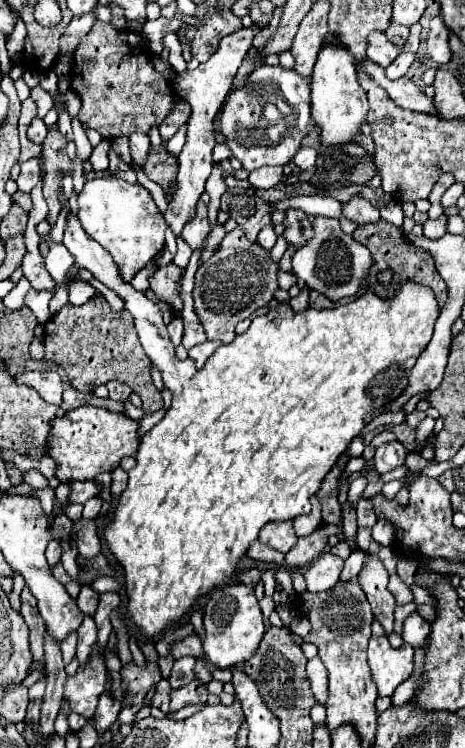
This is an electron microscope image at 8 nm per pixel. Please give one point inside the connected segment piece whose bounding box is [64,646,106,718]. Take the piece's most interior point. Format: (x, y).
(82, 690)

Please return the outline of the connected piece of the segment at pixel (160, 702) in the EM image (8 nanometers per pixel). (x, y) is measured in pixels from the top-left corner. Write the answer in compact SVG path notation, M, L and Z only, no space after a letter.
M162 678L156 686L156 694L152 696L152 706L160 708L162 712L168 712L168 704L170 704L170 682L166 678Z

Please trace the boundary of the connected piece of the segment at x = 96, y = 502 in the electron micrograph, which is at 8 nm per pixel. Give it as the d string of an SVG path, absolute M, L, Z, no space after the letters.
M90 498L90 500L84 504L82 518L96 518L96 514L100 512L100 508L102 508L102 500L100 500L100 498Z

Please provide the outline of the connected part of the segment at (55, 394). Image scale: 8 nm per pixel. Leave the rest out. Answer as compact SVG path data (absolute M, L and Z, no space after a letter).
M56 370L20 374L16 378L16 382L34 388L44 402L60 406L60 400L62 400L62 380L60 380L60 376L58 376Z

